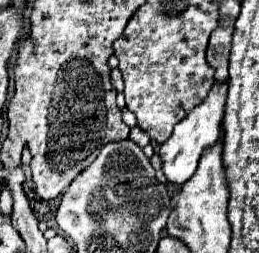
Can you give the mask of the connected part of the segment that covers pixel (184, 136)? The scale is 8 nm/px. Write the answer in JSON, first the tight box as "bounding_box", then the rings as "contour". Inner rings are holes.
{"bounding_box":[159,81,229,183],"contour":[[[215,81],[209,95],[197,107],[193,107],[185,119],[181,119],[175,125],[171,137],[161,145],[159,155],[163,159],[163,173],[169,183],[185,183],[195,173],[203,151],[217,143],[219,133],[221,133],[221,119],[223,119],[223,111],[225,111],[227,89],[229,89],[227,81]]]}

